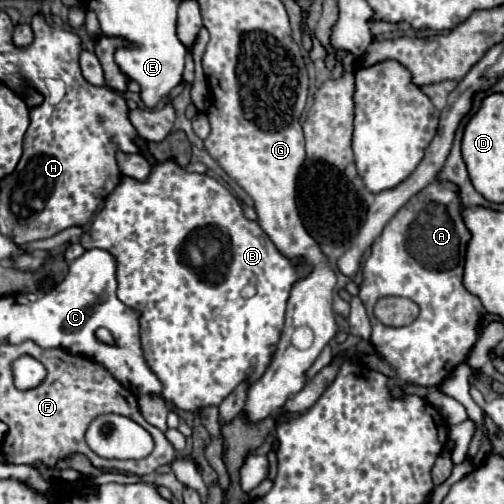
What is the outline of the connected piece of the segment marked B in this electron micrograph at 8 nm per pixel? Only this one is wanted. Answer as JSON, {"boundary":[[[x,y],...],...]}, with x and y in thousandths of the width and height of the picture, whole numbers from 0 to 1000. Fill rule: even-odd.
{"boundary":[[[319,321],[312,329],[304,329],[300,349],[288,361],[264,357],[244,349],[236,369],[224,377],[224,385],[216,385],[208,393],[208,409],[204,417],[196,417],[196,425],[185,429],[181,444],[173,448],[165,472],[161,472],[165,492],[204,492],[212,500],[220,500],[232,512],[232,591],[256,607],[280,619],[280,683],[284,683],[284,702],[288,714],[296,722],[296,730],[315,746],[315,754],[323,758],[323,790],[331,798],[339,798],[347,810],[355,813],[375,813],[375,817],[391,817],[399,810],[411,806],[435,806],[482,754],[498,750],[510,754],[526,730],[538,718],[538,706],[546,698],[546,683],[554,679],[554,663],[562,651],[562,627],[565,627],[565,599],[573,591],[573,575],[581,567],[581,560],[605,540],[605,532],[593,532],[589,520],[569,516],[534,476],[534,468],[518,456],[518,448],[510,440],[498,440],[486,433],[478,405],[470,401],[470,393],[446,373],[438,369],[427,353],[411,349],[411,345],[379,345],[359,337],[359,329],[351,329],[347,321]],[[486,567],[506,567],[510,579],[498,591],[482,591],[478,575]]]}

